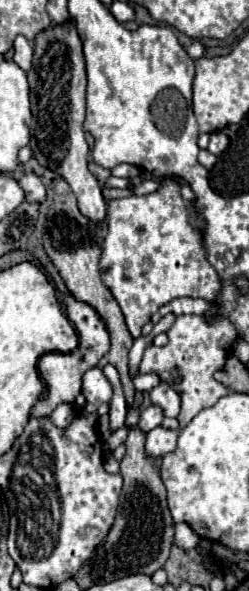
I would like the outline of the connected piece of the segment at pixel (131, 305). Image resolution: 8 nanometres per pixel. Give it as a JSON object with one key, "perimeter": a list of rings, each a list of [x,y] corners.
{"perimeter":[[[165,178],[163,184],[147,196],[127,196],[109,202],[109,232],[105,236],[101,252],[101,278],[111,290],[113,298],[119,302],[125,324],[133,338],[141,336],[141,328],[151,320],[151,316],[167,302],[189,296],[203,300],[217,300],[223,290],[223,280],[207,262],[207,250],[201,232],[204,220],[189,200],[181,196],[181,184],[177,178]]]}

